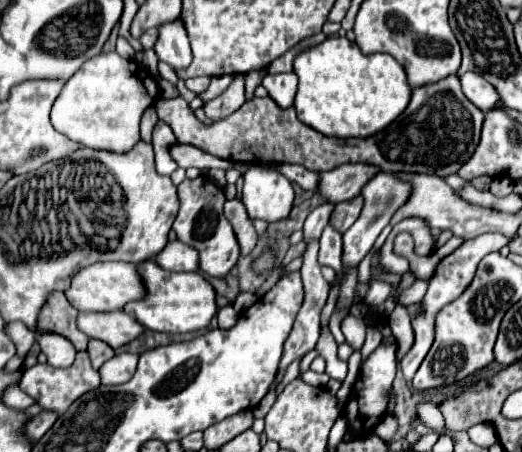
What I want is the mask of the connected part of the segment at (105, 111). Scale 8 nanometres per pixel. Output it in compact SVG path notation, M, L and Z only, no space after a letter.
M116 51L100 53L94 59L86 61L64 85L62 93L58 95L52 107L52 125L56 131L66 135L68 139L90 147L90 149L104 149L112 153L126 153L140 141L140 117L144 109L148 109L158 97L158 83L156 79L136 61L120 57Z

